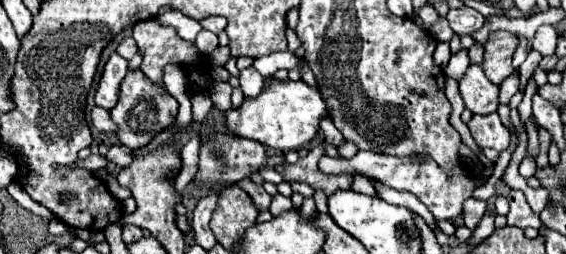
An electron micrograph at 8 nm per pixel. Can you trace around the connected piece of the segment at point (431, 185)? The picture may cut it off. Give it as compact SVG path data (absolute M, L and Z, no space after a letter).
M359 150L351 160L347 158L331 158L331 156L323 156L319 162L321 172L325 174L367 174L373 176L377 180L381 180L383 184L395 188L395 190L405 190L415 194L431 212L437 220L451 220L457 218L461 214L463 202L467 198L473 196L473 190L477 188L477 184L473 182L473 176L469 172L469 168L463 164L459 164L455 170L441 170L437 166L437 162L429 156L389 156L389 154L379 154L379 152L371 152L371 150Z

